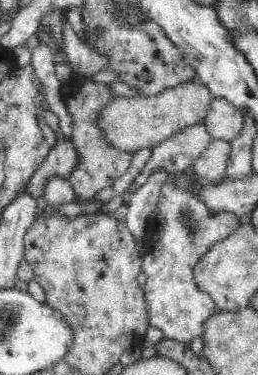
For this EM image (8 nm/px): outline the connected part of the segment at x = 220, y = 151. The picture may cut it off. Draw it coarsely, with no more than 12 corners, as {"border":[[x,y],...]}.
{"border":[[212,142],[191,165],[197,175],[218,184],[225,175],[231,144]]}

